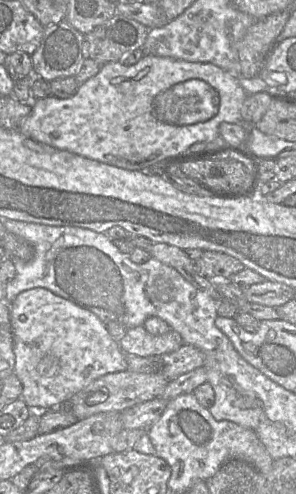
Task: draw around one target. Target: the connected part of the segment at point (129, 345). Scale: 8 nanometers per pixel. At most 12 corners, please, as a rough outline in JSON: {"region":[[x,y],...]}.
{"region":[[141,325],[127,329],[125,354],[148,357],[174,352],[184,342],[172,329],[153,335]]}

